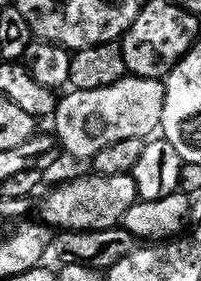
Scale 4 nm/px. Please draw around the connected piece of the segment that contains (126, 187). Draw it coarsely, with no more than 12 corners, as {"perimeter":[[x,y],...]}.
{"perimeter":[[130,174],[74,176],[42,200],[54,230],[119,227]]}

